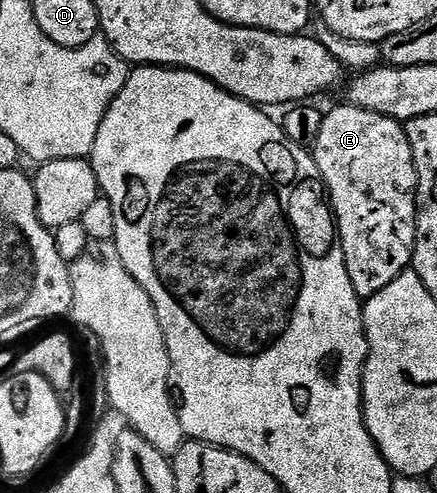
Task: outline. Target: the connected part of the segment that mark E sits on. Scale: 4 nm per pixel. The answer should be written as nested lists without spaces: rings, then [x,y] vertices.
[[[335,106],[324,113],[313,157],[335,215],[337,242],[349,268],[349,280],[353,280],[361,300],[372,298],[385,284],[393,284],[415,257],[415,195],[419,181],[404,123],[362,110],[360,106]]]

